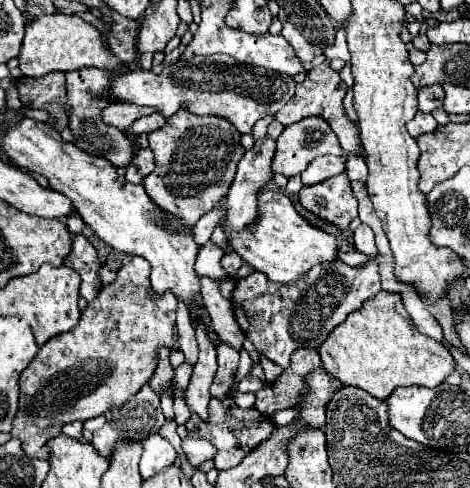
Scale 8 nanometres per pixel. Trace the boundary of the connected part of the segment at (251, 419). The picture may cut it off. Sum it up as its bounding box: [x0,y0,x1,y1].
[185,395,275,471]

